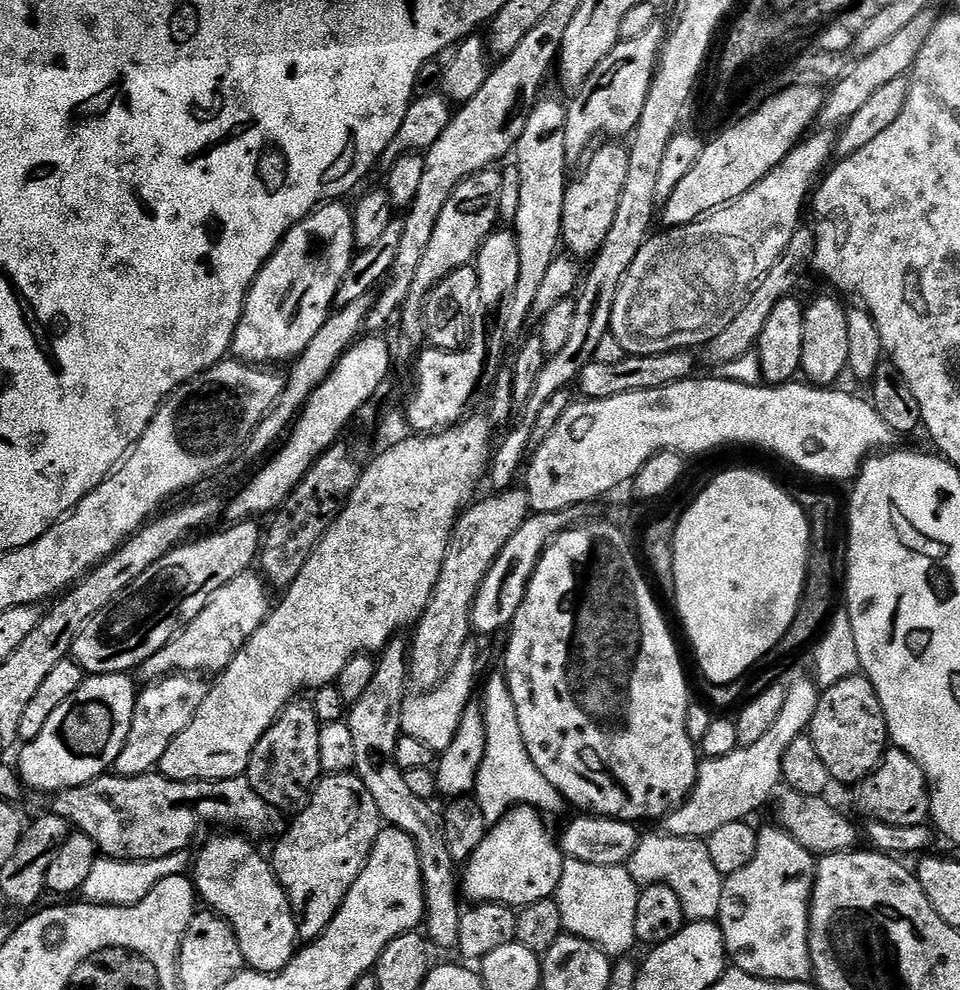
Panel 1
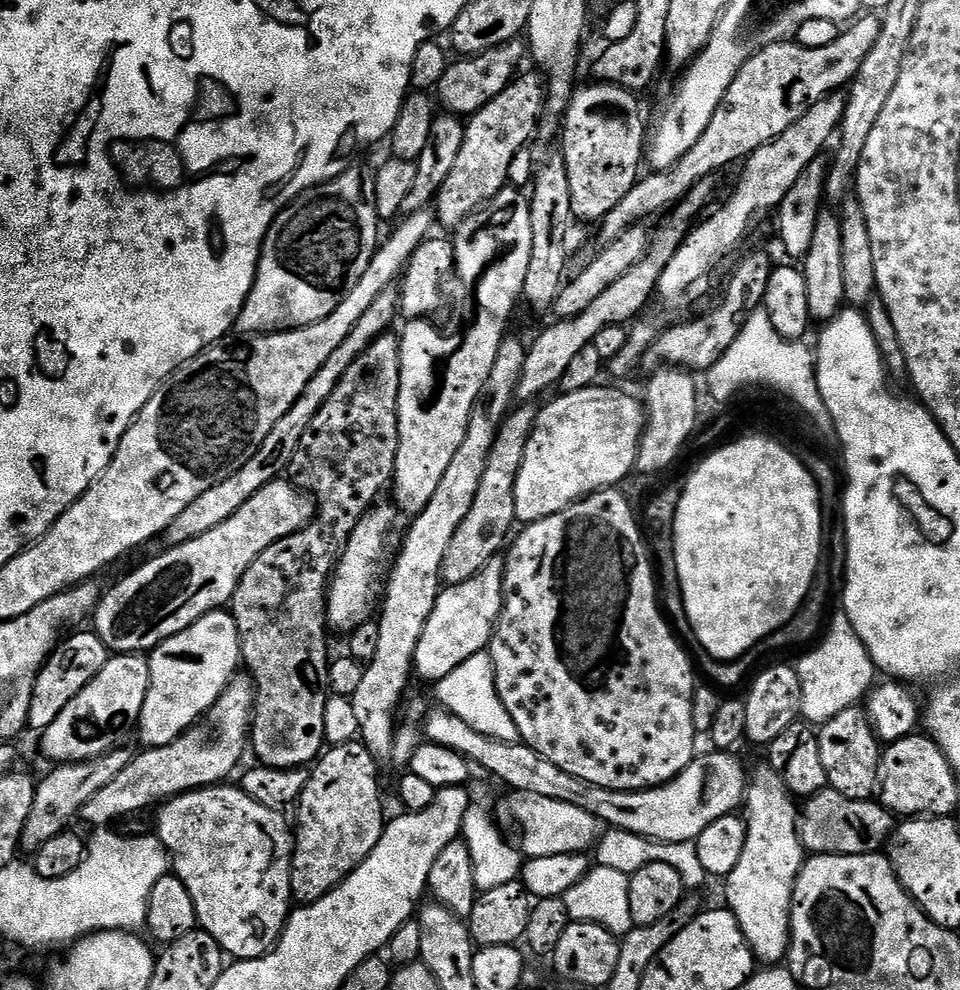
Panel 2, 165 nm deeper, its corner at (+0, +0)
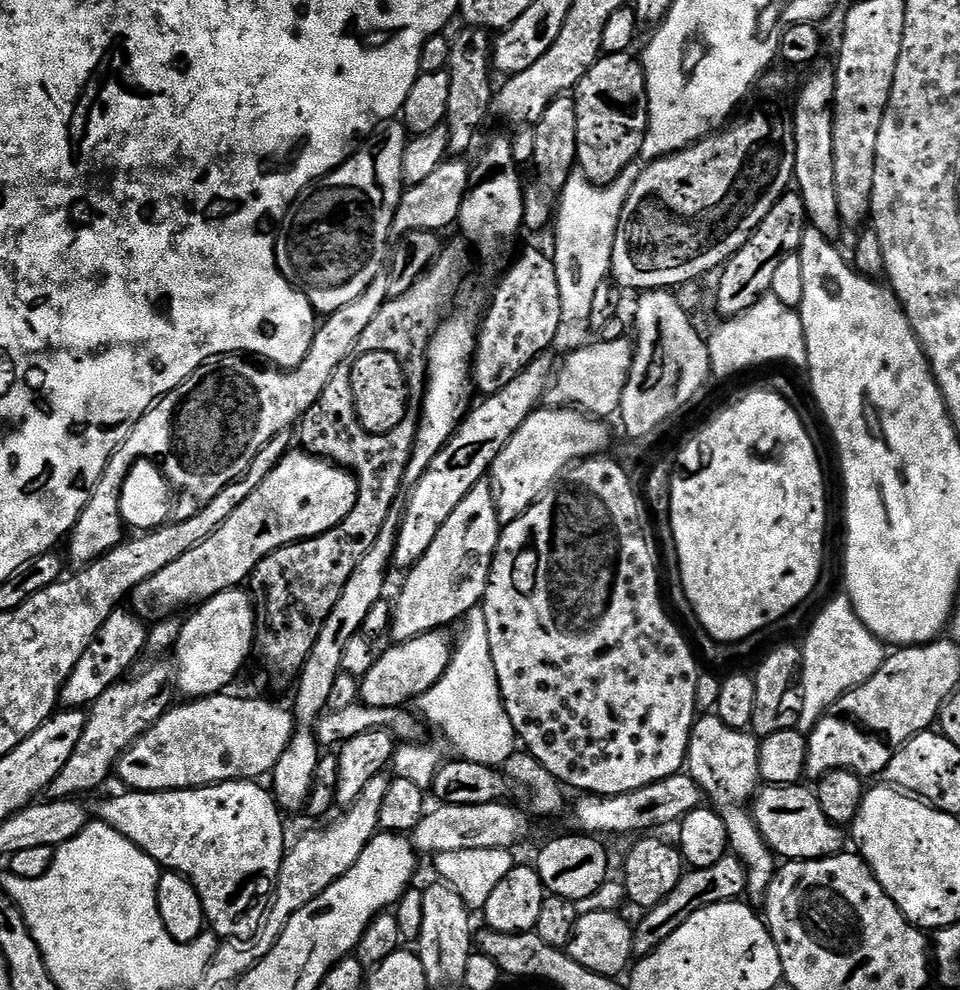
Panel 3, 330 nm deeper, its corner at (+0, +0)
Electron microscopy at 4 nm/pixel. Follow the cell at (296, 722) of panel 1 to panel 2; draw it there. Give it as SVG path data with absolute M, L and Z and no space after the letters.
M392 334L379 336L357 358L354 366L350 366L350 370L346 370L346 374L342 374L342 382L338 382L338 386L334 386L334 394L330 394L330 398L326 398L326 406L322 406L322 410L318 410L318 415L315 416L314 422L310 422L306 434L302 434L302 442L298 442L298 450L294 450L294 458L290 462L286 473L292 487L297 488L306 496L311 496L318 511L305 528L290 534L286 538L282 538L278 542L274 542L274 546L270 546L270 550L262 550L262 554L258 554L258 558L254 558L250 570L246 570L246 574L242 574L242 582L238 582L238 590L234 590L232 595L230 611L234 622L238 626L242 664L245 669L248 667L246 669L247 675L256 689L256 702L252 709L252 726L250 729L250 752L251 755L253 752L260 759L257 761L265 768L277 768L278 770L290 770L291 768L307 769L315 764L325 751L326 702L330 695L330 689L326 683L328 665L330 663L330 655L328 656L328 635L330 635L328 627L328 581L332 578L332 572L340 560L340 555L344 552L344 547L350 538L350 534L354 534L354 528L358 526L360 519L368 513L368 509L373 507L383 497L380 495L383 494L384 487L387 484L389 487L393 483L392 475L394 474L396 459L398 458L398 390L400 389L401 374L400 341Z

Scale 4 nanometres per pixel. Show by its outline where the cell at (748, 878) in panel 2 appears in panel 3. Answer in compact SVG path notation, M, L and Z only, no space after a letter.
M704 714L692 726L686 772L694 778L707 803L726 826L731 855L739 856L748 872L747 895L763 898L767 896L770 882L778 871L778 857L762 838L750 807L762 784L759 753L760 740L751 731L731 728L719 716Z

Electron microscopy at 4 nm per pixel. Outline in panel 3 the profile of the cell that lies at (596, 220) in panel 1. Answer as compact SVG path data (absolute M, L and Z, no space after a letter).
M609 52L601 55L574 89L578 110L578 171L592 184L605 185L614 182L626 166L637 163L644 139L648 133L648 83L644 77L644 65L628 52Z

